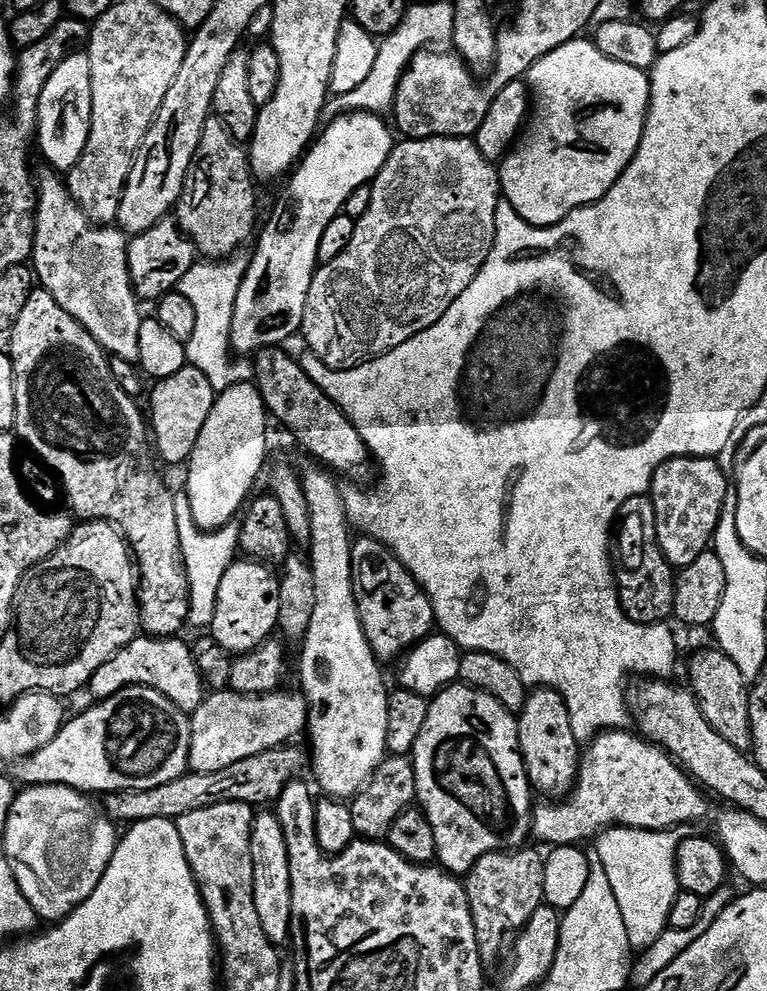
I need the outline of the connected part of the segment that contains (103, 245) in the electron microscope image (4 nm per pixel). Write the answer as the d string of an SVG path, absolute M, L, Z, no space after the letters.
M44 166L38 172L36 197L36 233L30 257L39 287L52 295L54 302L76 319L104 347L109 357L138 361L138 330L142 313L136 292L132 289L128 265L129 237L116 226L97 226L88 219L68 192L67 183L53 169Z

